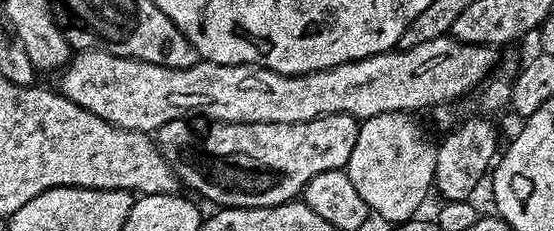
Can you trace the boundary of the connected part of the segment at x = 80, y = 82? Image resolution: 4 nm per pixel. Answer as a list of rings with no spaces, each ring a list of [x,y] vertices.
[[[443,37],[436,41],[424,41],[424,45],[416,45],[407,51],[391,49],[383,55],[357,59],[330,67],[327,71],[313,71],[307,75],[281,75],[263,67],[233,67],[205,61],[188,69],[168,69],[164,65],[152,65],[139,59],[121,59],[119,55],[103,51],[79,51],[60,72],[60,94],[68,101],[88,109],[88,113],[96,113],[96,117],[100,117],[105,123],[129,131],[147,133],[157,132],[168,121],[187,117],[205,117],[219,123],[303,123],[325,115],[353,115],[355,119],[363,121],[374,115],[393,111],[417,113],[421,107],[433,109],[439,105],[453,104],[453,99],[460,98],[474,86],[477,88],[491,74],[490,55],[491,48],[458,43],[454,39]]]

